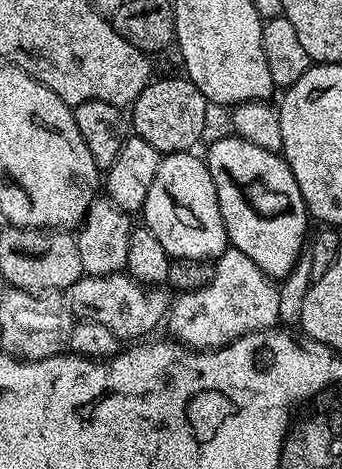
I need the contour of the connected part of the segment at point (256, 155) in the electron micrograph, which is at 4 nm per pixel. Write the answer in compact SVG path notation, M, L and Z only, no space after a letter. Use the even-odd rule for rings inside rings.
M235 136L218 139L206 153L206 161L212 173L214 188L218 192L218 208L222 212L222 224L228 233L231 249L242 252L242 256L250 256L250 260L254 260L254 264L258 264L261 272L269 278L285 278L294 268L309 237L310 215L304 206L302 192L294 180L294 172L290 172L280 154L266 152L266 148L258 148L258 144L250 144L245 138Z

